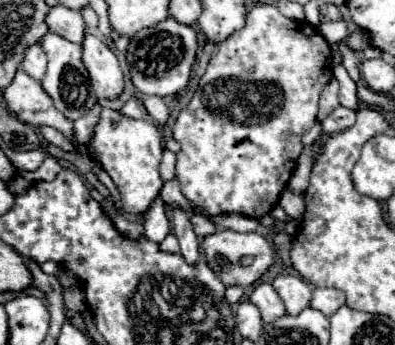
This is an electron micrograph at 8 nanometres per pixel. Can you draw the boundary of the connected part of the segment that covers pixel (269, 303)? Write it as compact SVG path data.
M269 283L257 285L255 291L251 293L249 301L259 307L265 323L273 323L273 321L277 321L279 317L285 315L285 305L283 305L279 293Z

